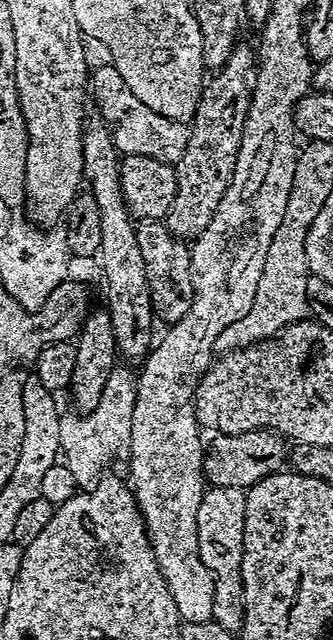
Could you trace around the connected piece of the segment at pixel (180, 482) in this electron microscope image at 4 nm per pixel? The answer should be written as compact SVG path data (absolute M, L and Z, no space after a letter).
M269 34L262 36L261 50L259 46L259 53L255 58L255 73L251 78L249 111L245 117L245 123L243 124L241 143L239 144L239 156L235 160L235 172L233 173L233 178L229 181L229 187L225 190L223 200L219 200L219 208L215 212L215 216L211 216L211 224L207 224L207 228L196 238L191 246L191 265L193 267L193 299L191 300L191 308L178 322L172 323L171 328L166 329L169 331L167 331L162 338L160 335L160 337L156 339L155 345L150 349L149 355L147 355L140 363L141 379L136 379L135 382L137 399L133 405L131 436L127 443L127 454L130 454L130 456L133 457L129 462L130 468L133 469L131 489L133 493L137 495L137 507L140 508L141 515L145 521L145 531L148 532L149 543L152 546L152 551L155 552L156 564L160 568L160 572L164 577L168 590L171 592L172 599L175 600L177 615L184 623L205 623L212 621L215 598L214 577L211 576L211 572L207 571L206 565L203 564L202 557L199 555L197 513L199 512L201 495L205 493L207 483L205 481L204 472L205 459L203 457L203 442L201 446L201 434L203 435L203 430L202 427L197 425L197 410L193 406L193 396L197 392L197 385L200 384L202 376L214 361L214 346L216 340L219 339L219 334L229 325L239 320L240 317L246 316L247 312L251 309L252 301L255 300L256 289L259 286L260 276L263 274L264 261L267 258L267 250L271 245L271 238L275 232L278 231L279 224L282 223L284 208L286 208L288 202L288 193L291 192L291 182L295 175L299 146L296 146L296 144L293 143L293 136L295 137L294 110L297 106L297 102L306 94L310 93L313 85L314 67L314 59L310 58L308 53L306 53L304 37L272 38Z

